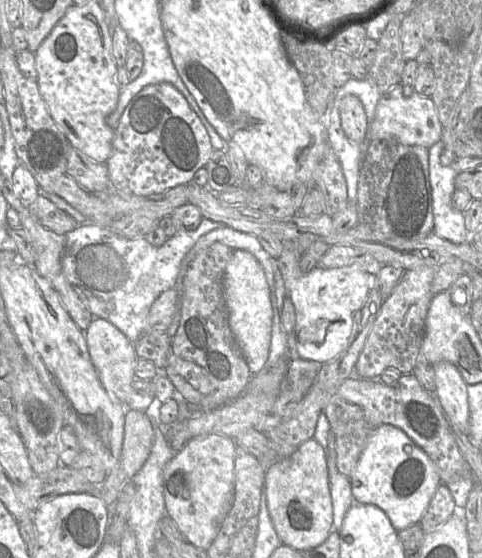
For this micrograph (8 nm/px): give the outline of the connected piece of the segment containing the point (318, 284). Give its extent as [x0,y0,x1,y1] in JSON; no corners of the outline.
[276,241,372,364]

